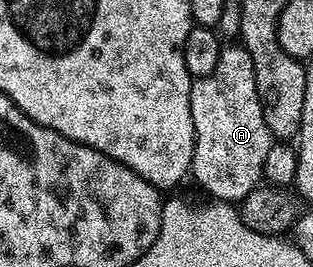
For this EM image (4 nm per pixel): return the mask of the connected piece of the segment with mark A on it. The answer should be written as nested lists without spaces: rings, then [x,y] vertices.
[[[234,43],[234,45],[226,44],[219,55],[219,64],[216,65],[215,71],[209,77],[196,78],[191,87],[191,119],[195,127],[195,151],[193,152],[193,167],[191,170],[192,180],[197,180],[207,192],[210,198],[216,199],[221,203],[240,203],[251,190],[258,188],[263,181],[263,159],[267,159],[267,151],[271,151],[271,147],[275,143],[275,138],[267,127],[267,119],[263,119],[263,107],[259,99],[259,91],[255,83],[255,63],[251,63],[251,55],[245,50],[244,45]]]

